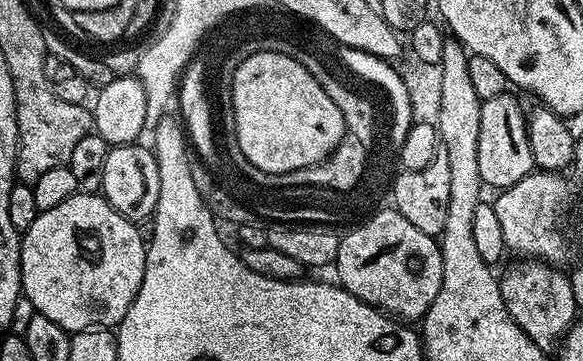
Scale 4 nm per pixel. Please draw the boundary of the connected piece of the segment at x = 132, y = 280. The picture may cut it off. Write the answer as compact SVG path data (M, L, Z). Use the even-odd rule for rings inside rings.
M76 193L39 216L21 235L21 281L23 297L33 301L36 312L57 321L69 333L93 327L114 328L125 317L139 292L145 273L145 239L132 220L114 211L99 193Z

